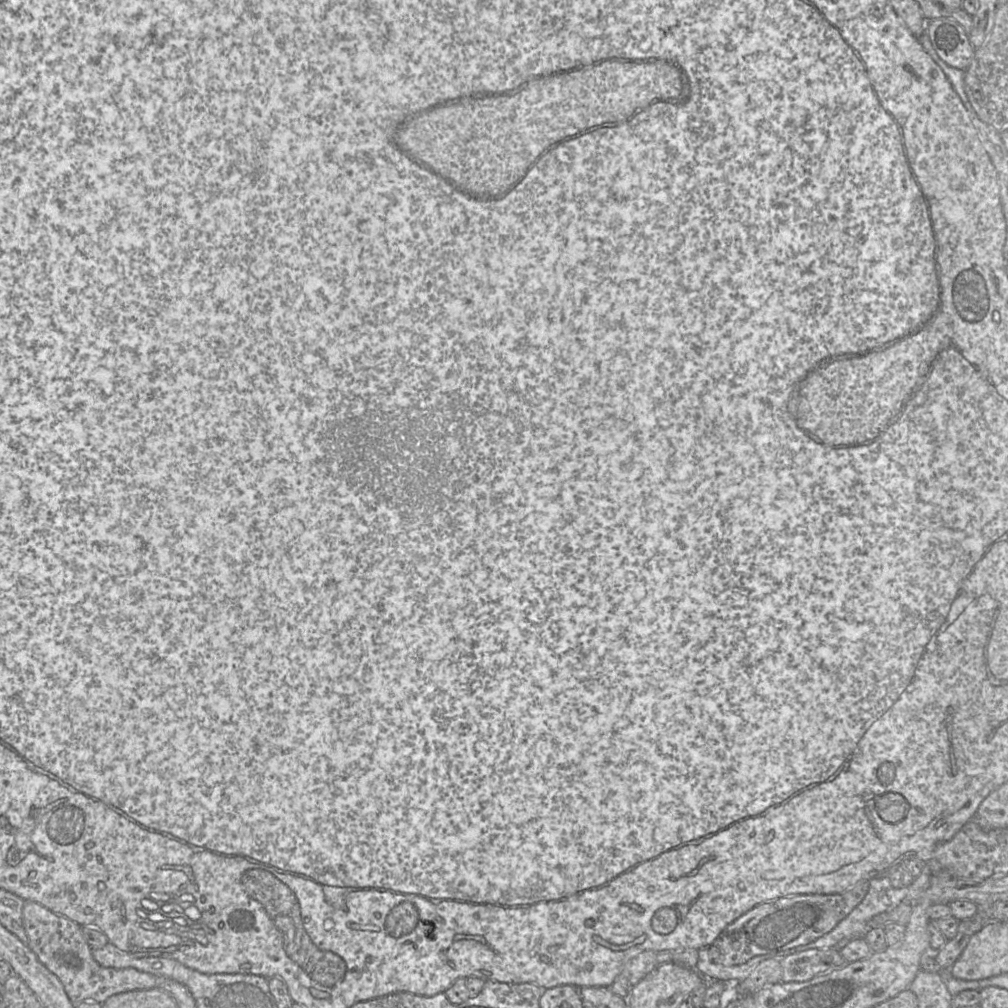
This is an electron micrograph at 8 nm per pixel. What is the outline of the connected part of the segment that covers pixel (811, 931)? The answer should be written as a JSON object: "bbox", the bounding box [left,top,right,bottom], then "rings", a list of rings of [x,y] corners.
{"bbox":[706,881,869,966],"rings":[[[869,881],[836,894],[801,894],[761,903],[729,924],[706,949],[710,960],[723,966],[739,966],[753,957],[782,952],[809,944],[829,933],[867,895]]]}

